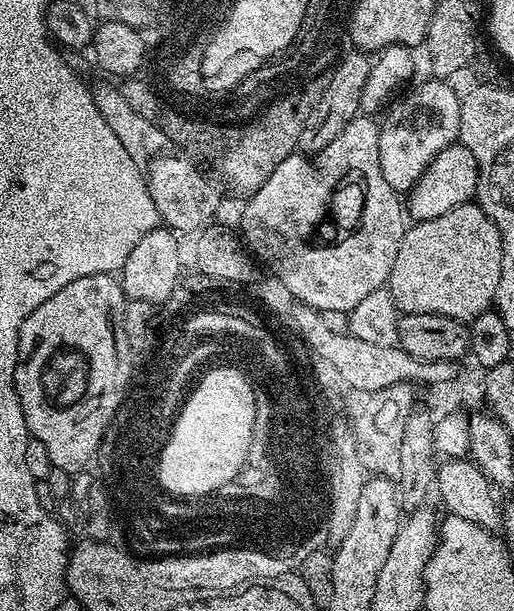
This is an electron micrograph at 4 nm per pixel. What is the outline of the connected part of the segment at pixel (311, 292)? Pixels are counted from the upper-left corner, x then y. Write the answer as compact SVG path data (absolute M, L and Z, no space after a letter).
M358 117L353 119L335 141L331 141L311 158L308 154L298 153L287 157L279 165L275 165L275 173L263 181L263 185L252 195L248 196L250 200L249 209L245 212L245 231L248 231L248 237L252 242L248 245L251 251L257 248L265 262L266 268L274 275L279 277L287 289L293 294L294 300L298 304L306 307L314 307L316 311L323 310L343 310L346 313L351 312L368 294L375 293L376 290L384 288L389 281L391 265L395 265L395 253L399 253L399 245L405 236L407 226L407 215L403 210L403 199L398 192L387 185L387 177L383 177L383 169L379 169L379 133L380 126L372 118Z

